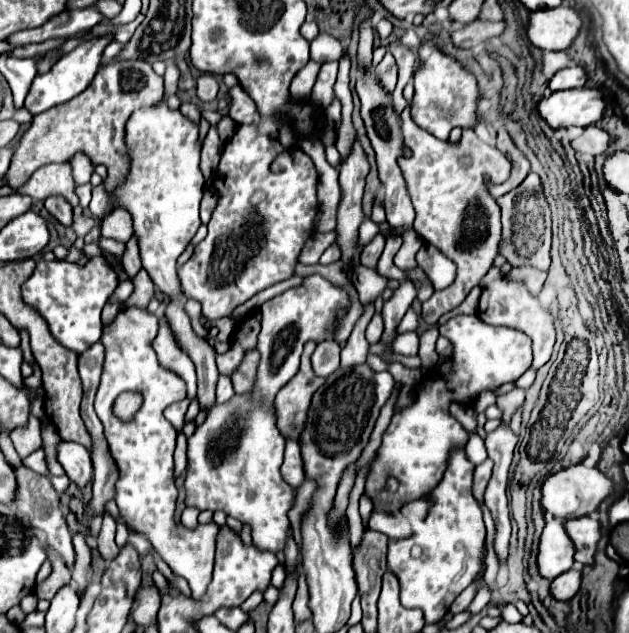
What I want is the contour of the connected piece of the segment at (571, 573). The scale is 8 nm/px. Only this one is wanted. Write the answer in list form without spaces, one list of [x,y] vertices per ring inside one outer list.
[[[571,568],[563,574],[559,574],[555,580],[549,584],[549,592],[555,600],[571,600],[581,584],[581,572],[577,568]]]

